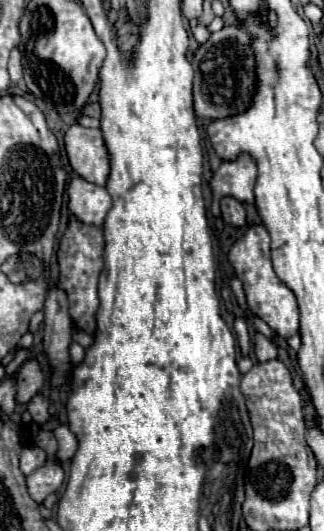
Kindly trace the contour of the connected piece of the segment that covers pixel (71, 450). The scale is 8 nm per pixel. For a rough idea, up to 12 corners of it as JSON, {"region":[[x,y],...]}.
{"region":[[67,425],[57,427],[57,457],[69,461],[77,451],[77,439]]}

